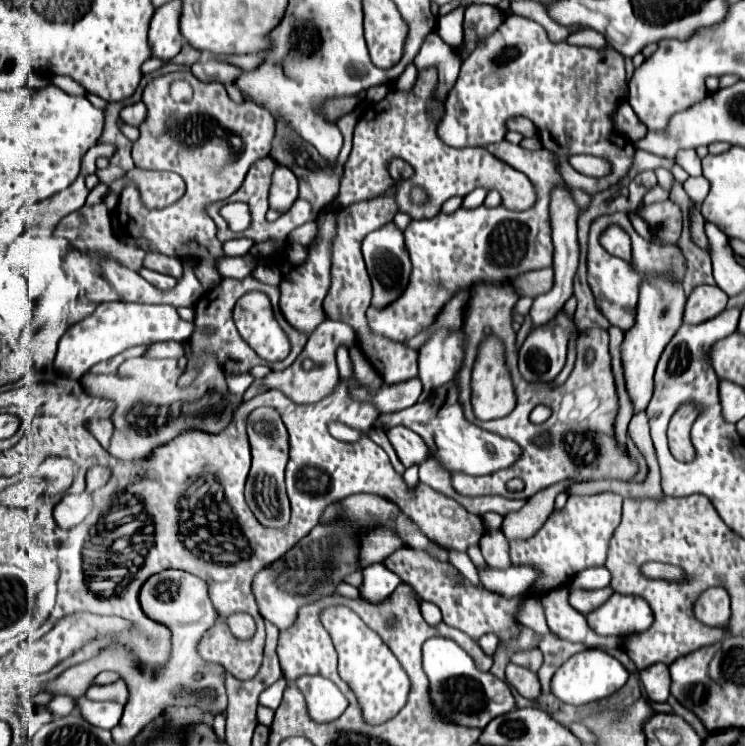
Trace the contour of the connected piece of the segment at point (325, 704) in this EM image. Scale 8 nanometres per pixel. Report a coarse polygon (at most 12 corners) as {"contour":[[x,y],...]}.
{"contour":[[302,676],[310,720],[326,724],[348,706],[338,686],[324,676]]}

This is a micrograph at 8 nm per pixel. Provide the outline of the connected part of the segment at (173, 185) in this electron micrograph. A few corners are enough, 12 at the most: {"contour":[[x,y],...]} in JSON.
{"contour":[[132,168],[110,184],[120,196],[140,188],[146,208],[178,202],[186,184],[178,174]]}

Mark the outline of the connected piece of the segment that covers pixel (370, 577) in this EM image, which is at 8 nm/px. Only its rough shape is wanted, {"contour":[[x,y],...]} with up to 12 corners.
{"contour":[[382,564],[362,570],[360,598],[380,602],[402,580]]}

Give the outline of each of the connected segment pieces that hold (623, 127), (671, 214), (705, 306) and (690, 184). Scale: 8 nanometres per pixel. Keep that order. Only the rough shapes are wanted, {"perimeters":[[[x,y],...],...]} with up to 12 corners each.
{"perimeters":[[[628,102],[614,114],[614,126],[632,142],[646,136]],[[674,202],[644,204],[638,214],[658,242],[678,242],[682,212]],[[718,286],[694,288],[684,324],[700,324],[726,308]],[[688,178],[684,190],[692,202],[702,204],[710,182]]]}

